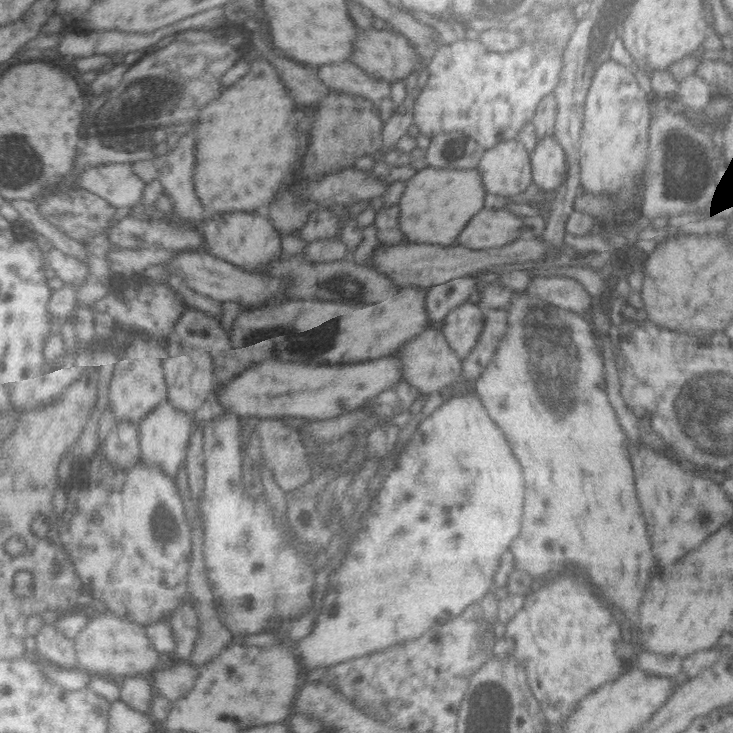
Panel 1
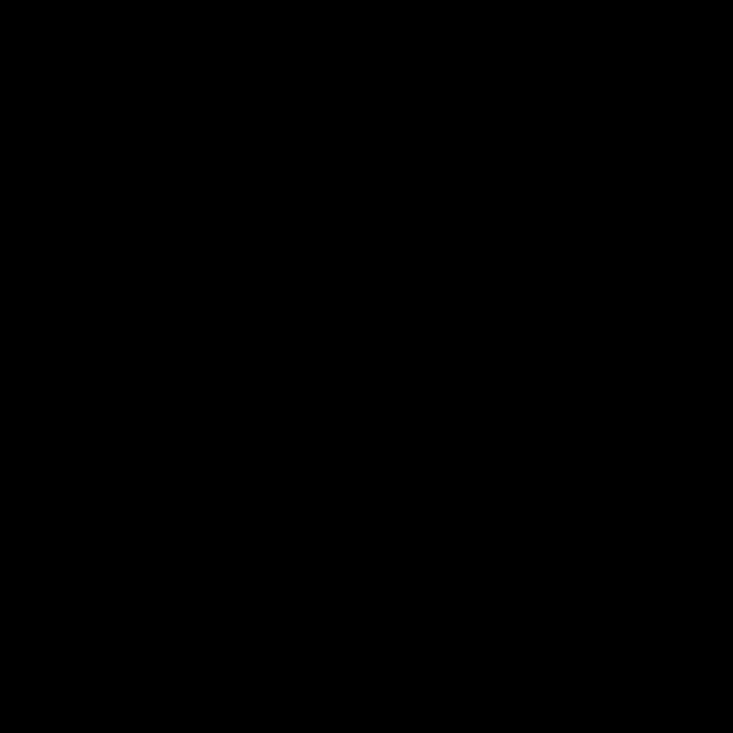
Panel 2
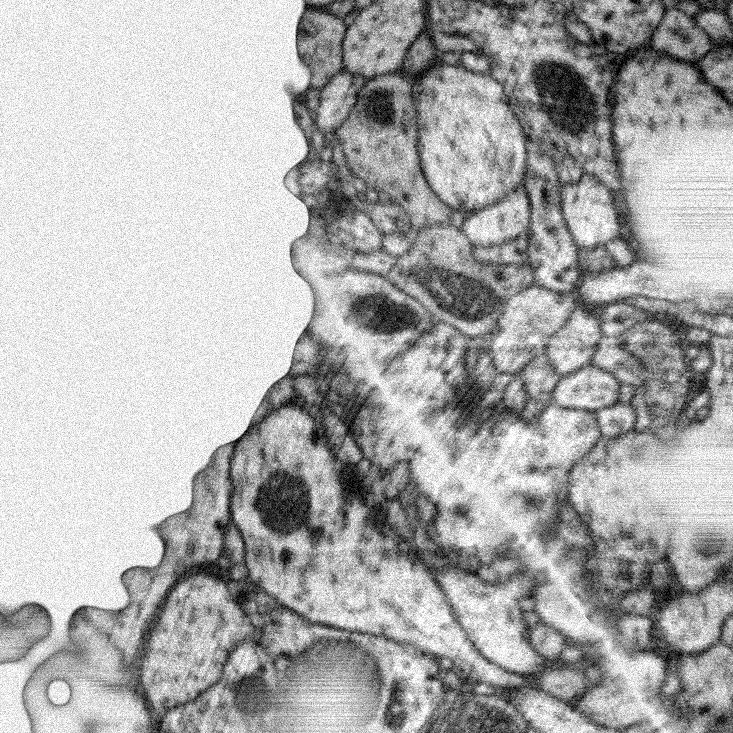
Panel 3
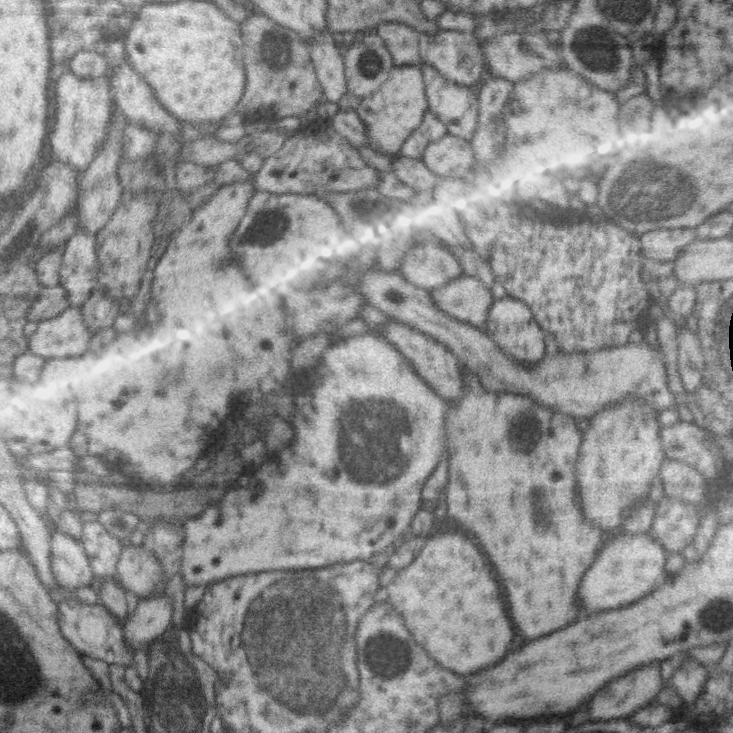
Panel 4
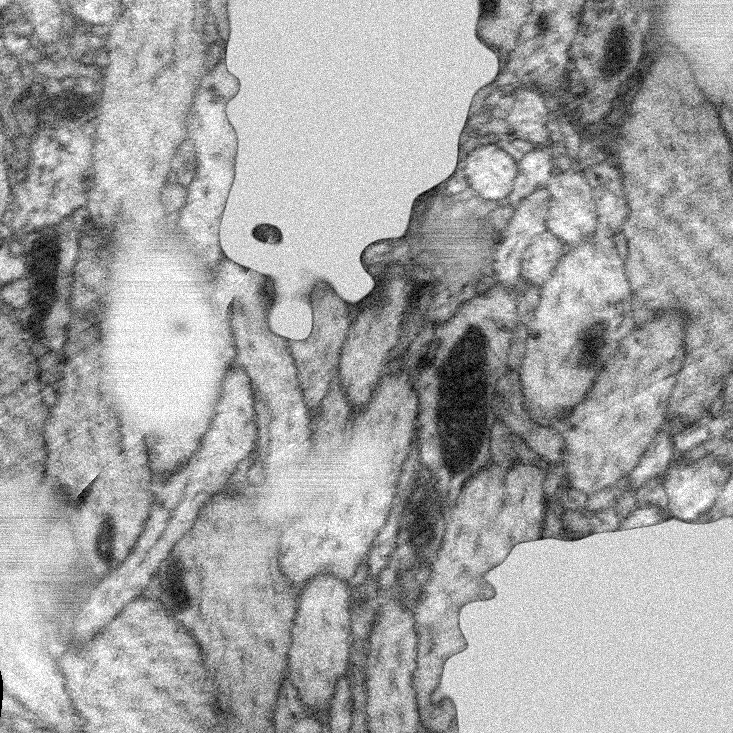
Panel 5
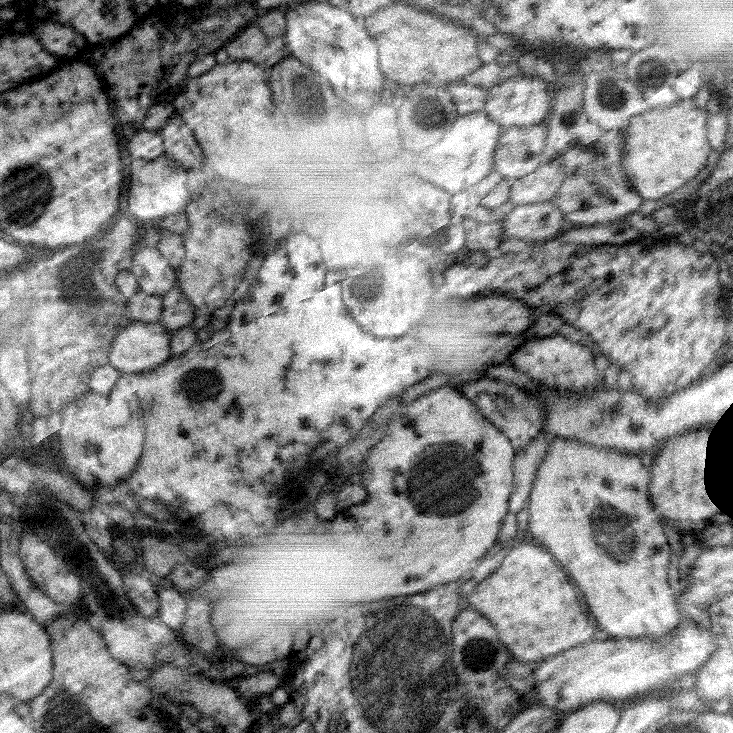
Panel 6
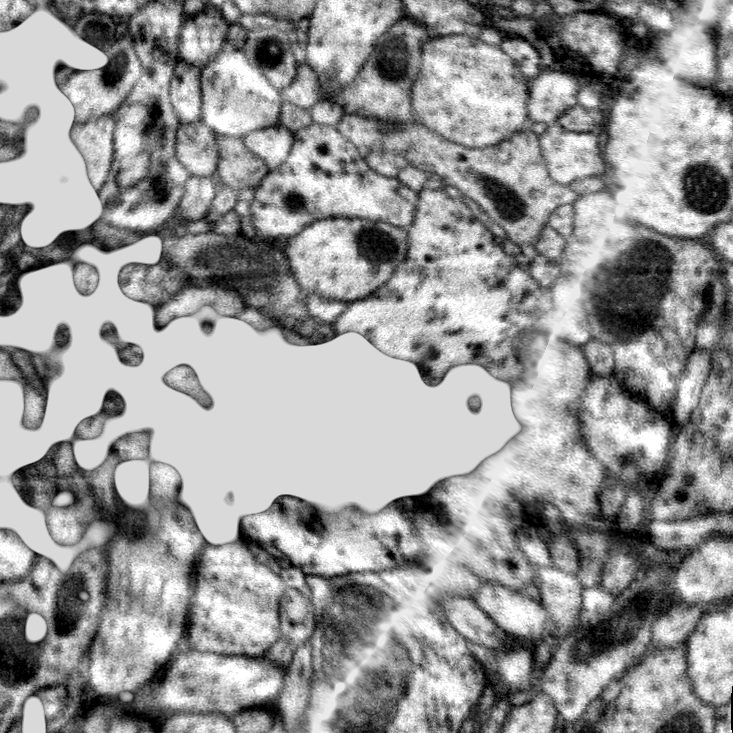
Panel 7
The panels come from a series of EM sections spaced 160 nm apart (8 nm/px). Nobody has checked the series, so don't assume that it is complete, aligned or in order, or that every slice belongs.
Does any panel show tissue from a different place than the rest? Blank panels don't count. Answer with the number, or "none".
5

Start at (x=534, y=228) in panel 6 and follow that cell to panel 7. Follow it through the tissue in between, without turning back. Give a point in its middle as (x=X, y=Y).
(x=198, y=195)

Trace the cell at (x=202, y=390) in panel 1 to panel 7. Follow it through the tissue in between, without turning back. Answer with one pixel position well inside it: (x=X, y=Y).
(x=592, y=208)

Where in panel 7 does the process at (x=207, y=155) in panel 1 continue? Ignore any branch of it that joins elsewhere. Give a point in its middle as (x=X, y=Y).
(x=469, y=96)

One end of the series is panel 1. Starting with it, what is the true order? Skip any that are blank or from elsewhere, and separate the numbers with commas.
1, 3, 4, 6, 7

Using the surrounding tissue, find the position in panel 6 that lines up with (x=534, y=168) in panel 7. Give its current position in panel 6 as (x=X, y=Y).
(x=195, y=194)

